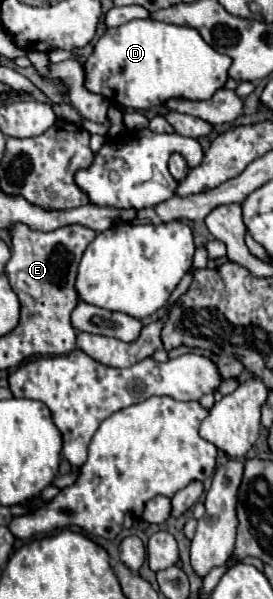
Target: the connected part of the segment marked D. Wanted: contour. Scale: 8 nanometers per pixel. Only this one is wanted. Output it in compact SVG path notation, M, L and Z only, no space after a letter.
M148 18L148 20L132 20L126 26L106 30L106 34L96 42L94 52L88 56L84 68L86 68L86 88L90 92L102 94L110 102L116 102L124 108L146 110L150 106L162 104L172 96L174 98L182 96L190 100L210 98L228 80L230 58L218 54L212 46L208 46L194 28L174 26Z

